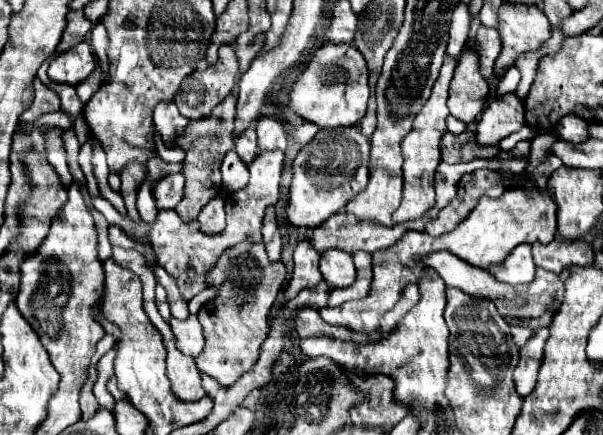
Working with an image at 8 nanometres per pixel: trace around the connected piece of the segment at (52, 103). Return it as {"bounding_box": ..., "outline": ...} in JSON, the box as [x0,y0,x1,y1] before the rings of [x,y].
{"bounding_box":[20,78,60,124],"outline":[[[40,78],[34,80],[34,92],[36,92],[34,102],[20,116],[20,124],[36,122],[42,114],[46,114],[46,112],[58,112],[60,110],[60,98],[58,98],[58,94],[48,84],[44,84]]]}

